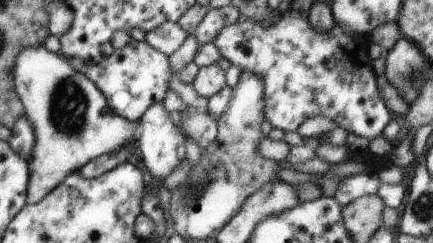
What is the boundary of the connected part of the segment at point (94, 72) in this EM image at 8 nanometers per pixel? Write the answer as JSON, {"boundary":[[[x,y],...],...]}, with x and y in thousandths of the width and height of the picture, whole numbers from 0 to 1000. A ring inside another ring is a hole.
{"boundary":[[[307,160],[282,206],[266,202],[238,255],[203,263],[187,243],[162,243],[159,255],[224,346],[263,461],[303,502],[321,502],[349,432],[376,416],[390,342],[406,317],[406,296],[393,284],[388,230],[337,173],[312,173]]]}

